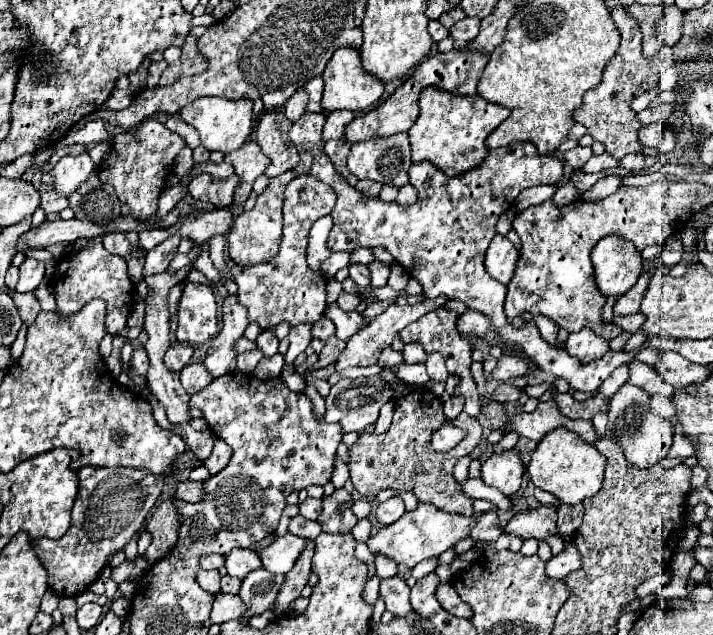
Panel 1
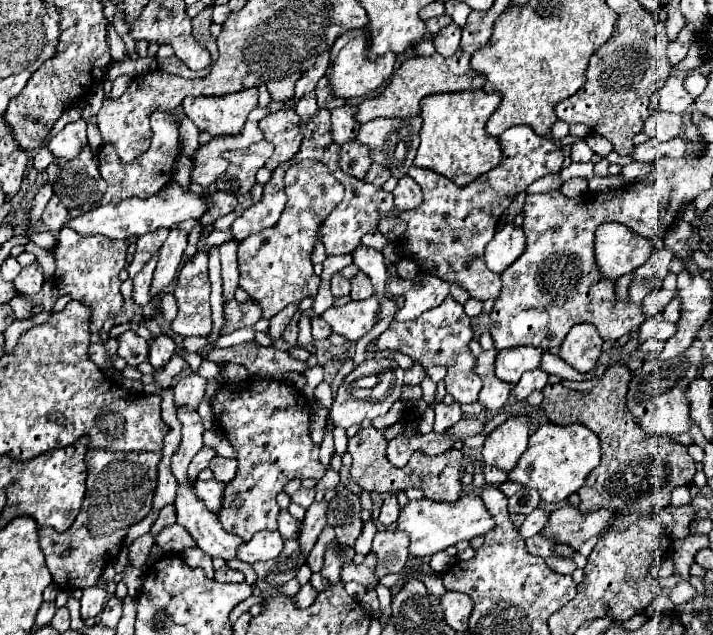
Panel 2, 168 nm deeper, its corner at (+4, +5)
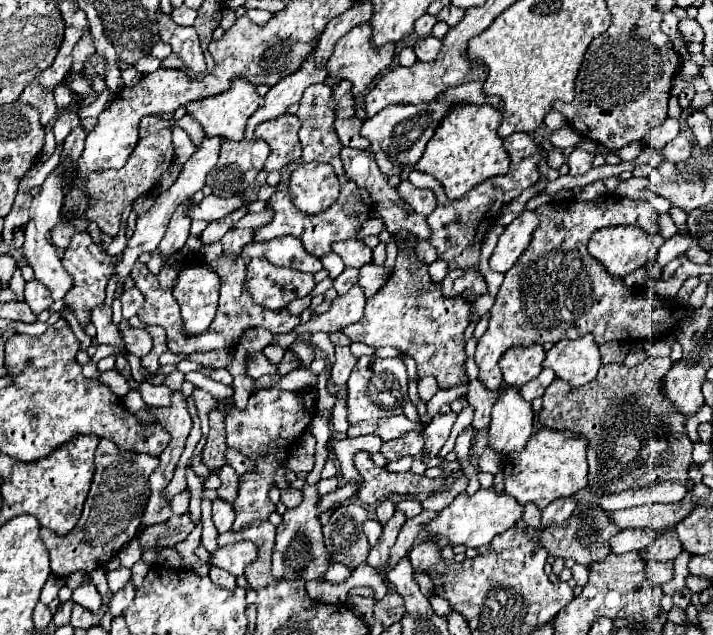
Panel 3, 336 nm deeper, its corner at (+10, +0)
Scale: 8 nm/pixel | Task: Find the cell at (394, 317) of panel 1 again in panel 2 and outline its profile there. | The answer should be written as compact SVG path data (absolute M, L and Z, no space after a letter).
M397 263L387 265L394 274L389 290L395 296L406 299L404 307L396 313L396 321L408 321L420 317L424 311L438 307L450 293L458 303L466 303L470 299L470 293L460 287L460 291L452 283L444 283L436 275L418 275L416 279L404 280L397 276Z

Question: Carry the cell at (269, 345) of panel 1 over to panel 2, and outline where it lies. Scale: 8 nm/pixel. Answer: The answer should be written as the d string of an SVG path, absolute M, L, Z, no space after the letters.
M294 303L292 307L286 307L284 311L280 311L274 319L270 319L270 337L274 339L274 341L278 341L280 339L280 335L282 335L282 331L286 329L286 325L290 323L290 319L294 317L294 313L298 311L298 303Z

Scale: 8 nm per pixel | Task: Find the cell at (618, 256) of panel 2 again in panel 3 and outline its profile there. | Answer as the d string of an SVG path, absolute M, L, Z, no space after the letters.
M608 226L608 228L600 228L596 234L592 234L590 244L588 244L588 252L598 262L602 262L606 272L610 276L614 276L614 278L624 278L626 274L630 274L636 268L640 268L648 260L650 248L652 248L652 242L650 242L648 234L638 226Z

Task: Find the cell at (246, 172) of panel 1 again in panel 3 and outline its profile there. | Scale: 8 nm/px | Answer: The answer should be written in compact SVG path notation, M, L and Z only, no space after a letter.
M224 140L218 164L208 174L206 184L212 188L212 194L220 198L240 196L248 186L254 184L268 154L270 148L264 140L254 142Z

